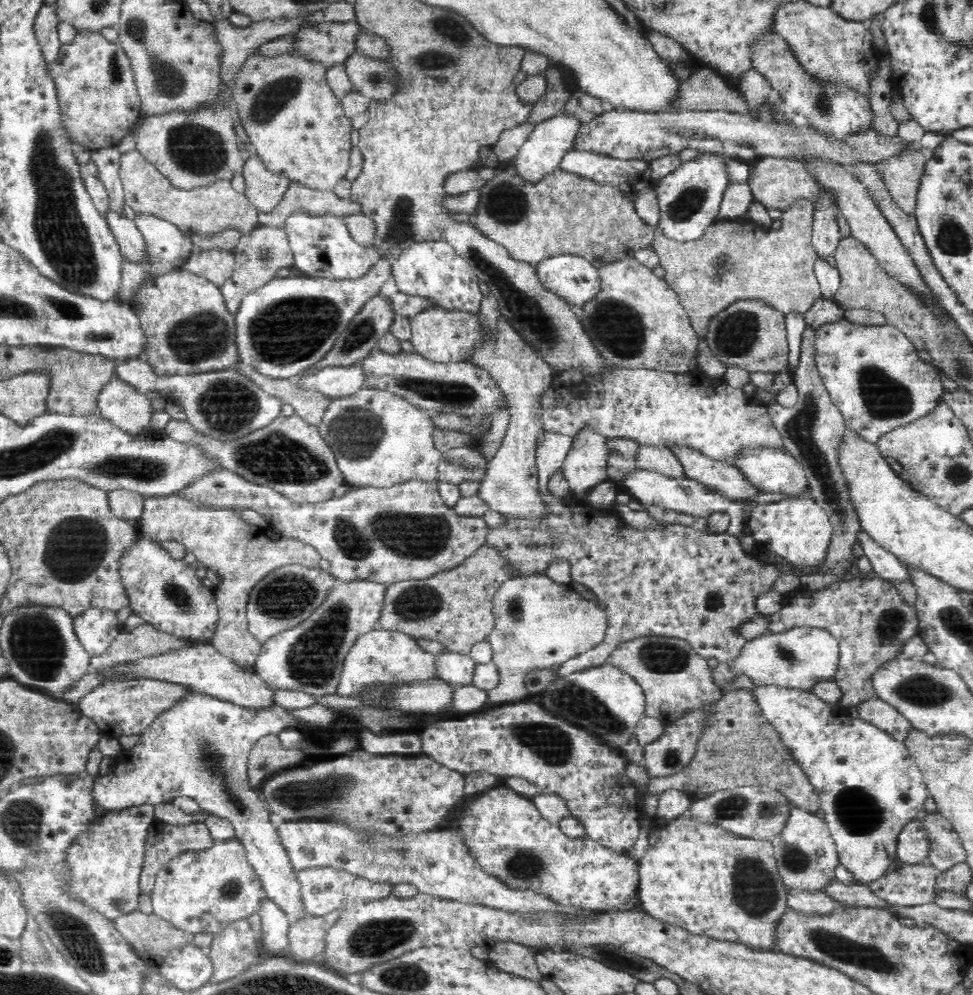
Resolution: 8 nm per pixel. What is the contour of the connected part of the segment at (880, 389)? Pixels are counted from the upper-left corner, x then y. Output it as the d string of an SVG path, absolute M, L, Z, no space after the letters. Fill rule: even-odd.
M842 317L815 330L815 361L832 402L843 415L845 427L863 440L877 444L882 436L908 426L933 412L944 394L939 371L918 357L913 342L892 325L856 325Z

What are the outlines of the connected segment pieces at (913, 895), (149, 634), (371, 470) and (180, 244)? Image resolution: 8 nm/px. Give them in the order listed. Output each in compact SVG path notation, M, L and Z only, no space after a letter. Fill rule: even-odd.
M928 862L918 865L896 864L868 886L878 898L890 905L920 906L933 902L940 873Z
M143 622L134 630L118 633L104 653L91 657L90 668L105 670L112 666L136 662L138 658L180 650L190 644L194 642L162 632L154 625Z
M364 387L348 396L331 397L318 431L326 445L334 452L338 468L343 472L347 485L356 487L388 488L407 481L433 482L439 479L438 464L442 453L433 443L433 414L422 411L397 394L376 388Z
M138 212L137 215L134 222L140 229L143 240L146 241L147 256L142 262L130 262L128 258L122 260L122 282L118 286L118 302L126 304L132 304L133 298L136 297L136 290L144 284L144 280L148 284L151 279L156 280L161 274L180 269L192 254L193 242L190 232L182 232L174 223L152 214Z

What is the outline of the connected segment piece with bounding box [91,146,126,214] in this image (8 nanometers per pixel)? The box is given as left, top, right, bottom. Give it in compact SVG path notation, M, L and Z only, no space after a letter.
M118 147L95 150L91 153L91 158L99 170L98 177L109 194L109 210L123 214L126 196L119 177L121 154L118 151Z

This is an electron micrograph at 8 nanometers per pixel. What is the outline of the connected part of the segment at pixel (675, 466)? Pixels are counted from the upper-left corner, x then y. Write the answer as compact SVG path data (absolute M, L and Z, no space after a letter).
M640 445L635 461L638 467L663 474L668 478L685 477L683 466L669 449Z

